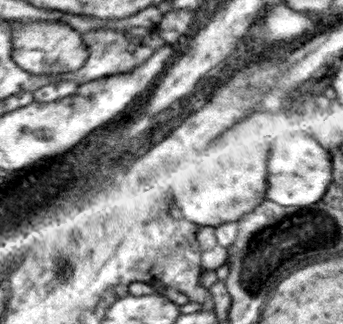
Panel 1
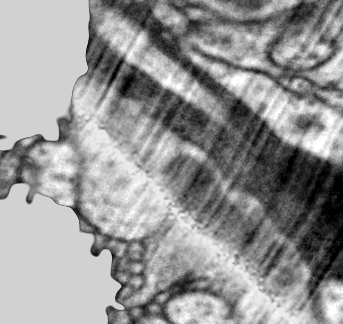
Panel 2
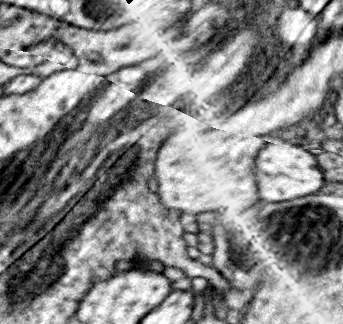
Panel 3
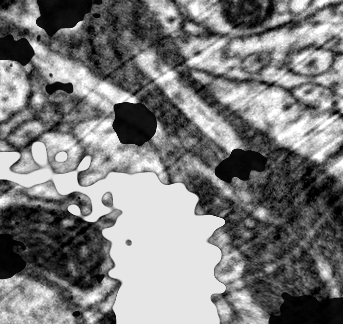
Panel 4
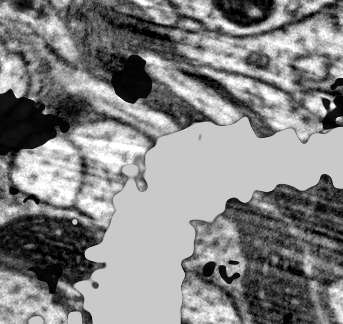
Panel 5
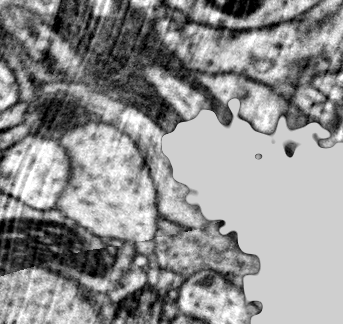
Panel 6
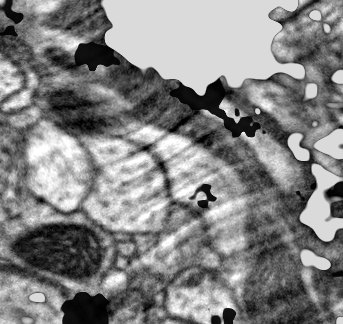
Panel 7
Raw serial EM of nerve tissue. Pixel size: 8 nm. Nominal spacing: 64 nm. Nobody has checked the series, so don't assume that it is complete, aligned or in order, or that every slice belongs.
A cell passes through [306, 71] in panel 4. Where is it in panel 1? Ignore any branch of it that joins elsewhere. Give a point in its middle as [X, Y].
[45, 47]

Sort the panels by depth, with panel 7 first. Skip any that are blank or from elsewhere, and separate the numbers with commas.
7, 6, 5, 4, 3, 2, 1

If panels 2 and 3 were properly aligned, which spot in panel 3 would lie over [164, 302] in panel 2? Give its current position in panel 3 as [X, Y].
[170, 278]

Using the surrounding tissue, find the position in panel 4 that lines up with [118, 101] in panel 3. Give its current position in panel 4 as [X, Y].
[197, 118]

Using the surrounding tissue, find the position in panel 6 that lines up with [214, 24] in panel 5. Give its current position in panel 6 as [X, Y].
[204, 16]

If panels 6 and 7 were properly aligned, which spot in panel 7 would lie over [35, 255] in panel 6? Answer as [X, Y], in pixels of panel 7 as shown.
[57, 257]

